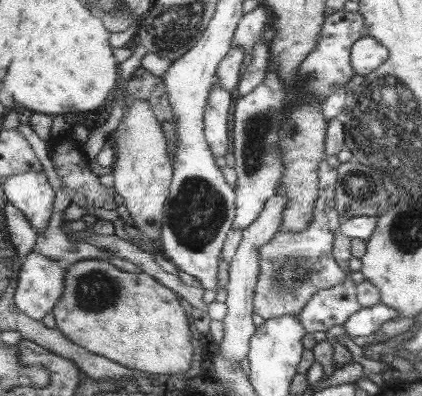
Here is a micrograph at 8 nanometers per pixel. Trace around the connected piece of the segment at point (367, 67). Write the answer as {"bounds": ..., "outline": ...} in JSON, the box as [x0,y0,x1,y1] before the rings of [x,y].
{"bounds":[350,36,388,77],"outline":[[[363,36],[351,48],[350,63],[354,66],[355,75],[364,77],[385,62],[388,55],[386,46],[379,45],[375,38]]]}

